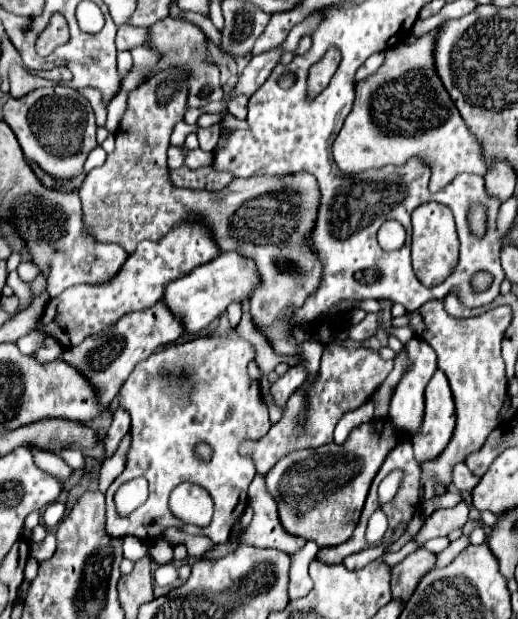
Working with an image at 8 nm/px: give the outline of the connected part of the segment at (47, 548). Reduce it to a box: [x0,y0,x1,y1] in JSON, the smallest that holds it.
[31,532,57,562]

